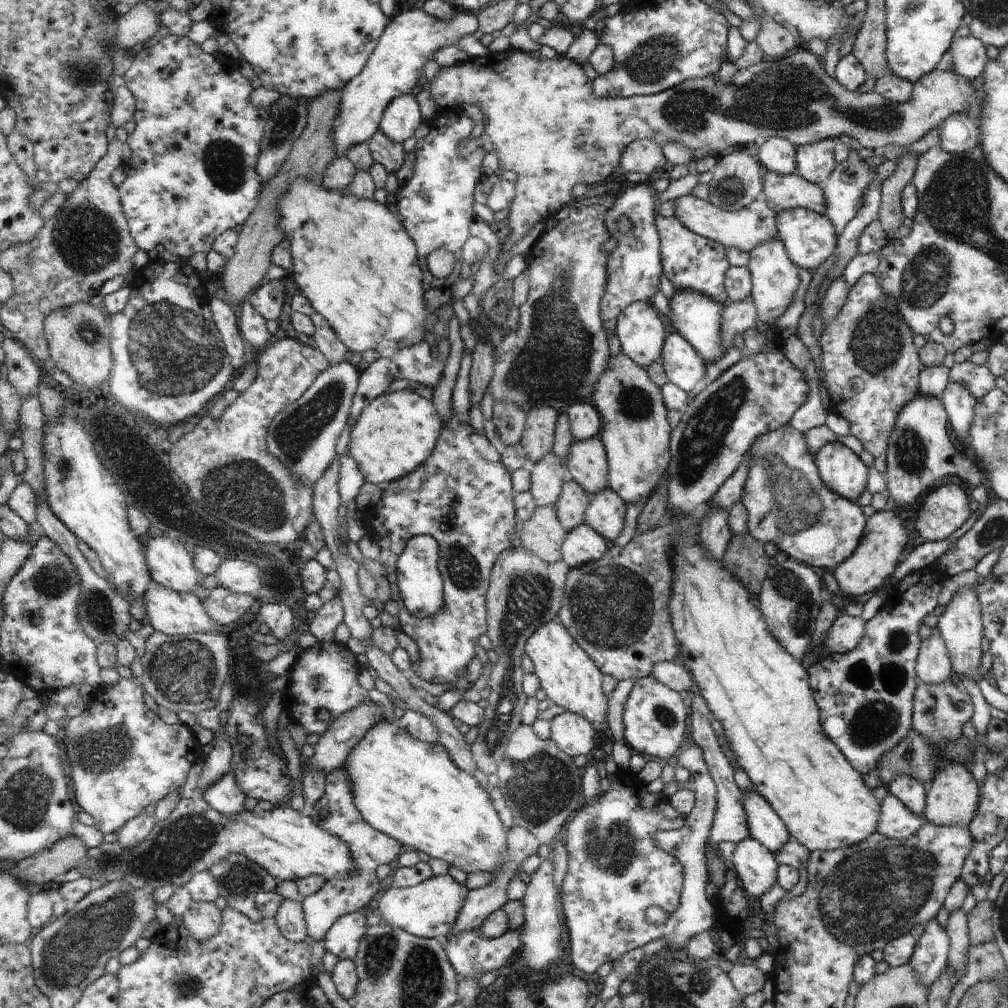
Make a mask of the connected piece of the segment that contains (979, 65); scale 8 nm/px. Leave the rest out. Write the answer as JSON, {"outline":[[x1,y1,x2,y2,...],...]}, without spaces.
{"outline":[[957,35,953,36,951,46,949,46,949,56,955,74,962,75,971,81,975,76,979,76,985,70,985,46,974,36,968,35,965,38]]}

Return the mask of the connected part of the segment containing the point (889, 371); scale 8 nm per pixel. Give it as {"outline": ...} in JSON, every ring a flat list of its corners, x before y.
{"outline":[[863,273,849,288,845,304,833,316,831,322,822,325,822,335,818,338,822,349,821,367,825,373,825,390,829,398,829,411,839,414,847,420,849,432,861,446,869,452,874,460,874,470,882,475,886,472,885,446,887,438,893,430,893,424,903,404,907,404,915,394,918,394,918,376,921,364,918,350,911,342,912,332,909,326,901,320,895,302,887,298,873,273]]}

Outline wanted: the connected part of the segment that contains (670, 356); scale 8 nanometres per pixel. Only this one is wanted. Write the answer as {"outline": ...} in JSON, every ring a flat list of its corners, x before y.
{"outline":[[679,332,667,336,661,360,670,382,685,392,695,392,697,384,703,382,707,366,703,356]]}

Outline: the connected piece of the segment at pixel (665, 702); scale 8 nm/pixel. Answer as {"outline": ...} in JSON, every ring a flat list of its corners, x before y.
{"outline":[[654,675,641,677,635,681,623,709,623,718,625,719,624,737,635,748,635,753,640,755,659,758,665,763,681,750,685,742,687,718,689,718,685,700,681,698,679,692,659,682]]}

